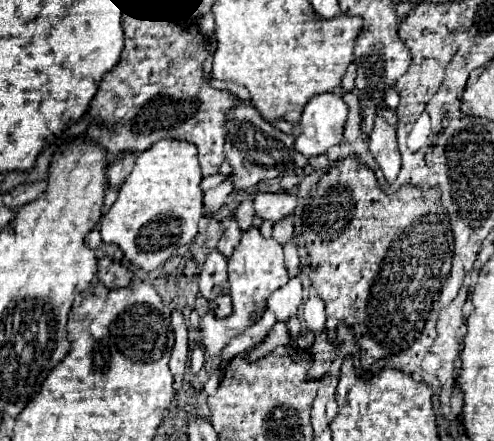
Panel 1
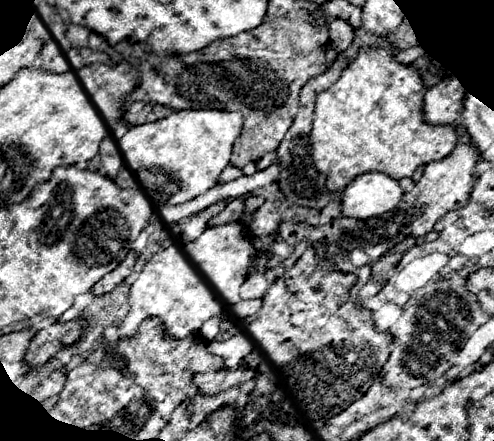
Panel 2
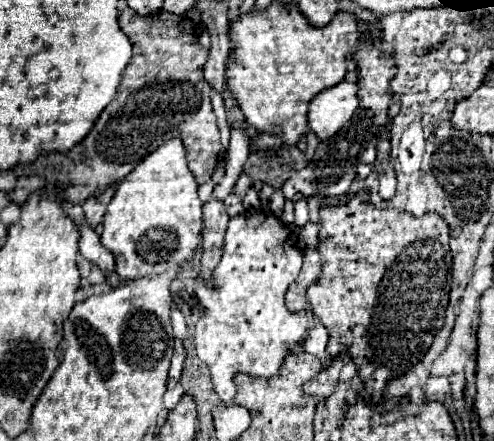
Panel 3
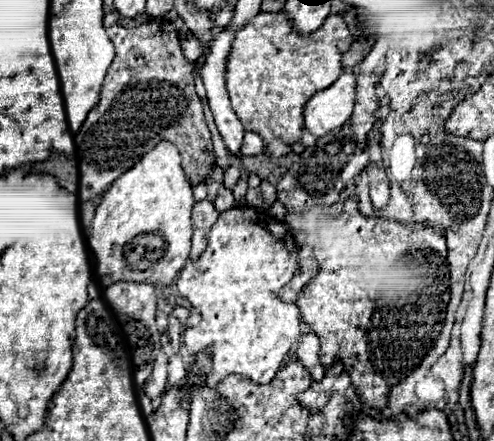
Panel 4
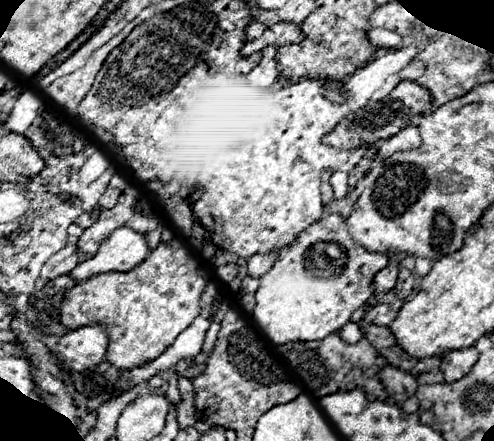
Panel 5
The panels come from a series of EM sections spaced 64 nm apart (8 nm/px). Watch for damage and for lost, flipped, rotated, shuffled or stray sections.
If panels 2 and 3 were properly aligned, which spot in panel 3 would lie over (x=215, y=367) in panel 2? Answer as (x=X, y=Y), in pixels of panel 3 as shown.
(x=313, y=365)

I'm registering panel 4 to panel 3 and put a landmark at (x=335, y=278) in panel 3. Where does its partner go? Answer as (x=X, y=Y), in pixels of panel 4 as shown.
(x=327, y=280)

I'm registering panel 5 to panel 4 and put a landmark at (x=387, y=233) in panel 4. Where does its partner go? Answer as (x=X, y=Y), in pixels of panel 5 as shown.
(x=119, y=143)

